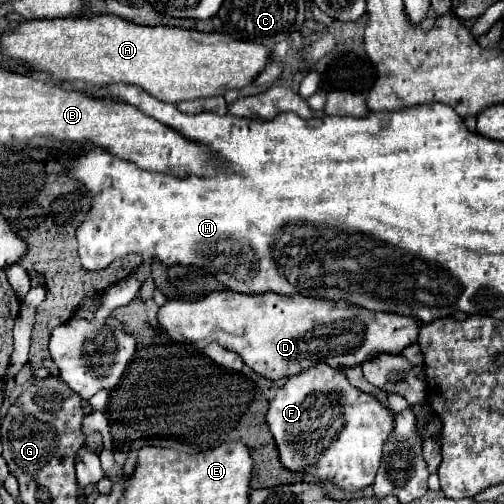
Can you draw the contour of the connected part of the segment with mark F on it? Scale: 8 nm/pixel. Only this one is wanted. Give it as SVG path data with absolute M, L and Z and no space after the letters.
M318 364L286 380L270 402L266 424L286 470L332 482L344 492L356 492L374 482L394 416L376 396L354 388L338 368Z

